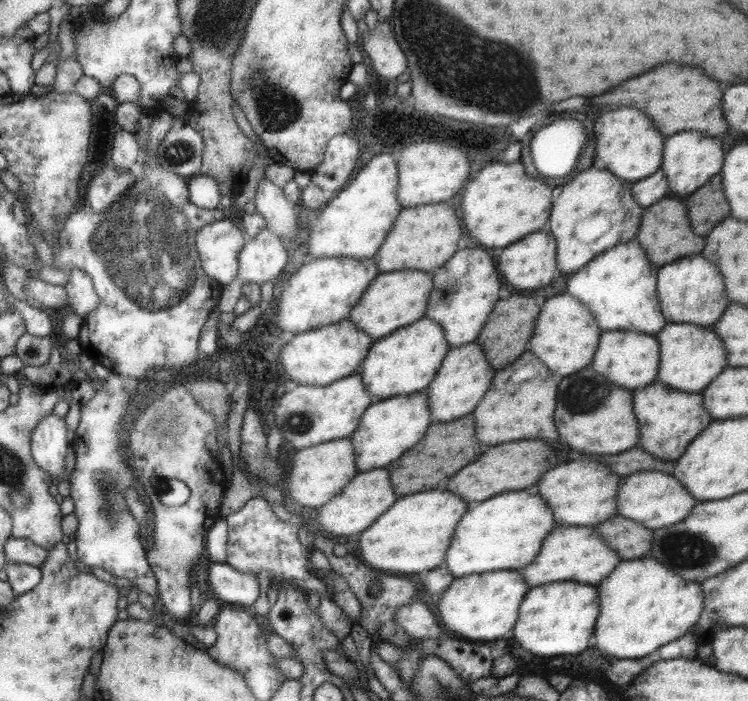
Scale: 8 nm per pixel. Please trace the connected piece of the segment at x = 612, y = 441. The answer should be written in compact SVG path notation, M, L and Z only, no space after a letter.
M588 366L565 376L558 388L556 426L570 448L586 454L620 454L638 444L638 424L632 412L633 391L612 384L606 376Z

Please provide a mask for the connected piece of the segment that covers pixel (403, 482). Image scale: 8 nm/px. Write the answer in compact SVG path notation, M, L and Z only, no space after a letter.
M468 413L452 422L433 421L422 440L407 450L402 458L388 465L392 488L398 497L436 489L443 478L455 475L462 466L480 456L480 444L474 436L474 415Z

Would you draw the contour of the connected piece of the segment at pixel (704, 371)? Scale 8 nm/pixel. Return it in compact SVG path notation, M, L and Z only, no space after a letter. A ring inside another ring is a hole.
M668 323L656 335L660 342L660 367L658 378L682 392L703 392L703 390L728 366L724 342L715 334L713 327L705 328L687 323Z

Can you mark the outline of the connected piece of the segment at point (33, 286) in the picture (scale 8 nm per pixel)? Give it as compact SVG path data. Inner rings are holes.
M35 275L25 281L23 294L28 299L40 302L46 309L64 307L69 301L65 286L60 286L53 281L43 282Z

